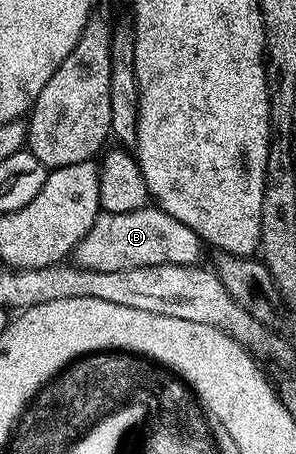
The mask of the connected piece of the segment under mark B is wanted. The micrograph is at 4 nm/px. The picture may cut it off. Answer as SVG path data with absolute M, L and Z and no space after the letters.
M146 205L131 213L102 211L95 225L79 241L75 252L76 266L99 273L119 273L119 269L139 269L143 265L200 264L203 242L183 221L175 221L160 207Z

